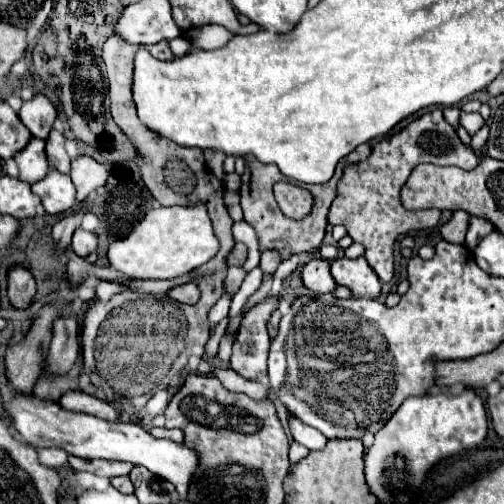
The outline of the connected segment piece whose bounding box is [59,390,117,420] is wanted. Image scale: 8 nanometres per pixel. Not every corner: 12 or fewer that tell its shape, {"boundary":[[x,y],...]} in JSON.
{"boundary":[[81,390],[65,392],[59,406],[85,412],[103,420],[115,420],[117,412]]}

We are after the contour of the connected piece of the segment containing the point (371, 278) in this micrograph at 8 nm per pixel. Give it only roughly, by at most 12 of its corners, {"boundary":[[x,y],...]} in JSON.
{"boundary":[[363,256],[335,258],[331,274],[357,298],[377,298],[381,280]]}

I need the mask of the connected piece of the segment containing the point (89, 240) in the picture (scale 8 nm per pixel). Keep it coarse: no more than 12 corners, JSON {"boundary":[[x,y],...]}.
{"boundary":[[83,228],[73,234],[71,248],[87,256],[97,248],[97,236]]}

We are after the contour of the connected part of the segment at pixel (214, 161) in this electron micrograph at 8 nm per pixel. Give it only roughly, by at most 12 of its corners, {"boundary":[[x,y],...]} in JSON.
{"boundary":[[205,152],[205,162],[219,180],[225,178],[223,152]]}

